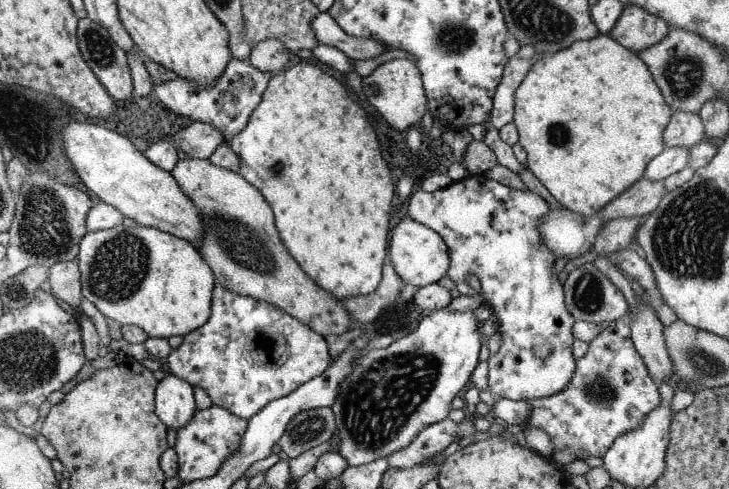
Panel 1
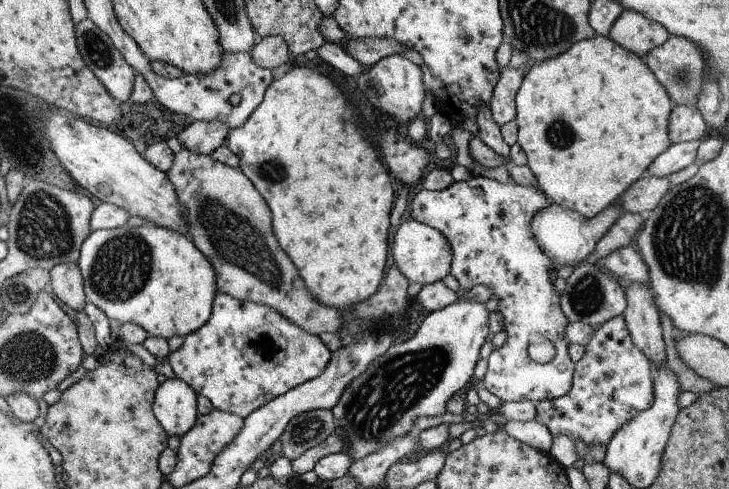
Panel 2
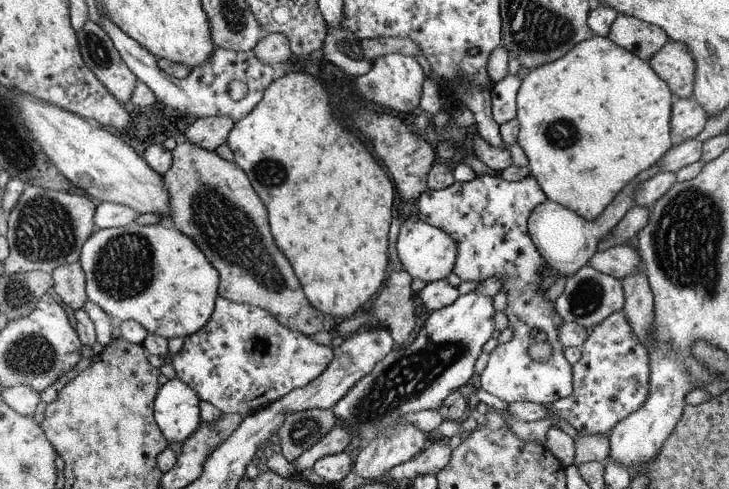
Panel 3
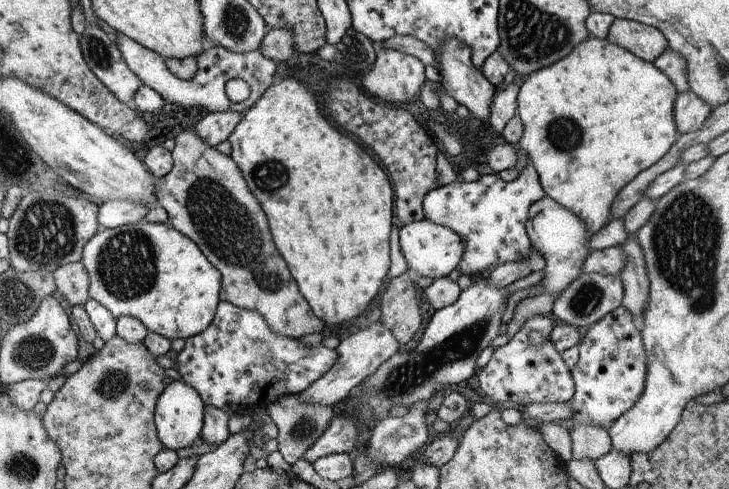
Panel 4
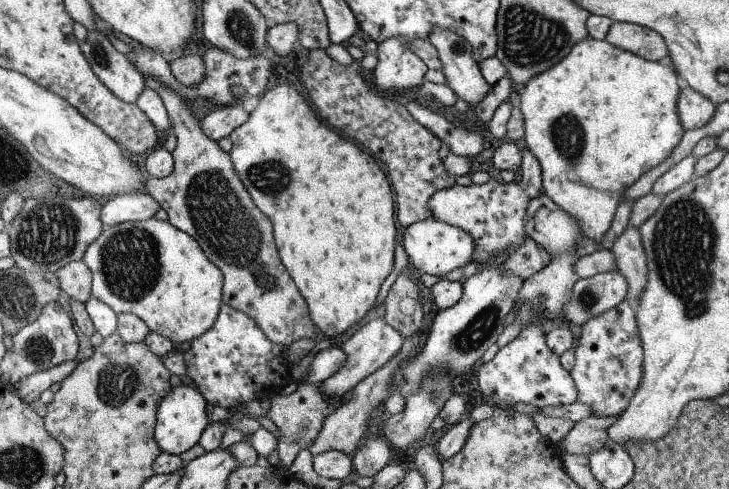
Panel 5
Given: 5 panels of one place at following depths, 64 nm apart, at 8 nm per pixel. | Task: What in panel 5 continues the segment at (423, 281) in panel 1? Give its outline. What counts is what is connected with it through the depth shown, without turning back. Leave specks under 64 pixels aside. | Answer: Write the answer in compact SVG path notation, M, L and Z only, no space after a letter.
M427 217L406 226L401 236L401 245L407 255L408 262L421 275L433 275L441 278L447 272L451 272L453 268L461 268L471 262L474 240L457 227L436 221L433 217Z

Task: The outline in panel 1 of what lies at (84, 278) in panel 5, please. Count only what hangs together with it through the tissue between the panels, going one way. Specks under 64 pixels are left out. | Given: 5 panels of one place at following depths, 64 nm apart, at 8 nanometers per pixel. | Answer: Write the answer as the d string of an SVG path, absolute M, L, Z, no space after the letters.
M75 260L55 261L47 273L46 288L50 293L75 308L82 298L80 272Z

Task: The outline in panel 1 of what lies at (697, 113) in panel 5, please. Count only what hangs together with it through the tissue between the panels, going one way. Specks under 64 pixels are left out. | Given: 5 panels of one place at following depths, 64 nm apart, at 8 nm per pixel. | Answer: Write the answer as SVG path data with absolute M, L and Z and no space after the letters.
M675 111L671 113L667 126L662 132L664 149L673 147L689 148L705 139L701 119L693 113Z

